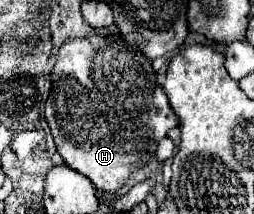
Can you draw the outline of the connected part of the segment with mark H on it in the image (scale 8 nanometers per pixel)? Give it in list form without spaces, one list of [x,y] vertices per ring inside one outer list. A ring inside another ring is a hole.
[[[92,33],[90,37],[78,37],[74,41],[64,41],[58,49],[58,55],[56,55],[56,63],[54,63],[54,69],[50,73],[50,81],[52,81],[52,89],[50,89],[50,95],[48,95],[48,101],[46,101],[46,121],[50,125],[50,131],[52,131],[52,137],[54,137],[54,143],[58,147],[58,153],[62,155],[64,163],[70,165],[72,169],[76,169],[78,173],[86,175],[96,189],[100,191],[106,191],[106,193],[116,193],[118,189],[124,187],[124,183],[128,181],[130,173],[138,167],[138,165],[144,165],[148,161],[154,159],[154,151],[152,147],[156,145],[148,145],[148,143],[160,143],[166,133],[178,125],[178,119],[172,111],[172,107],[168,105],[168,99],[166,99],[166,93],[162,91],[162,87],[158,87],[158,81],[156,81],[156,73],[152,69],[152,63],[148,61],[146,55],[142,55],[140,51],[134,51],[126,39],[120,35],[100,35],[100,33]]]

